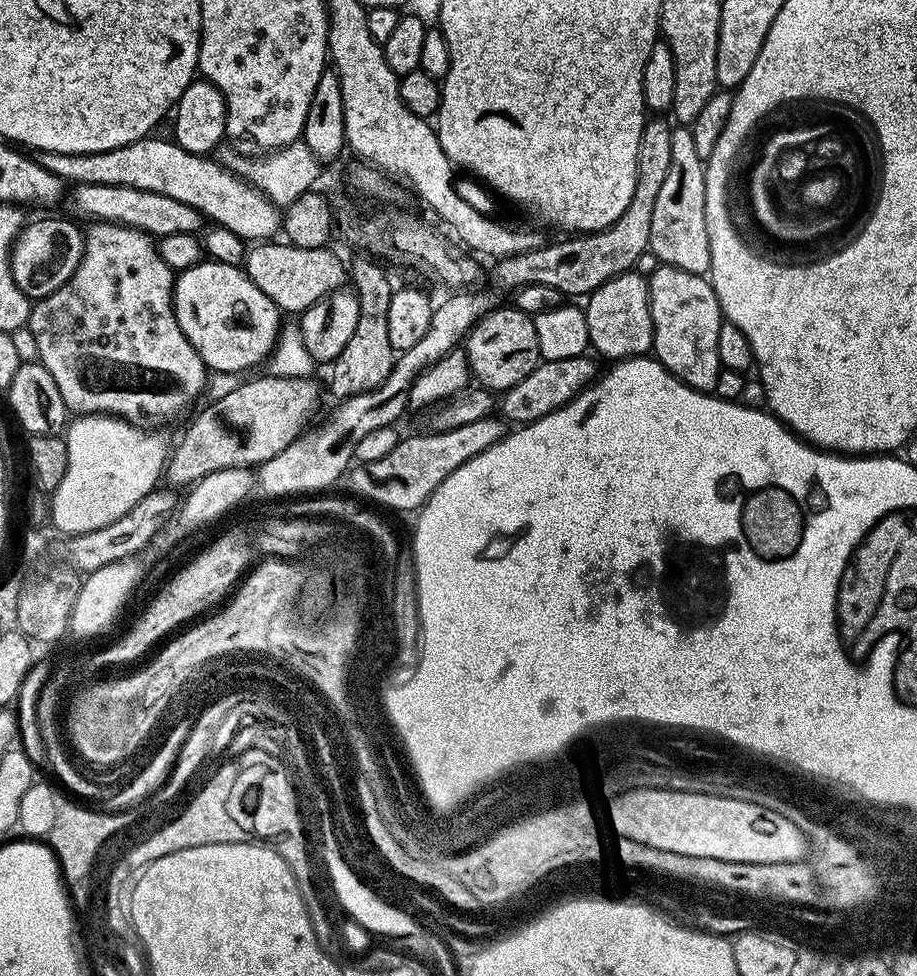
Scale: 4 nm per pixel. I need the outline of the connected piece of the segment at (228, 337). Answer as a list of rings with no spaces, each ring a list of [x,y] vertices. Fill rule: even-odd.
[[[205,258],[200,263],[183,269],[175,277],[172,289],[172,308],[176,312],[176,321],[182,326],[182,334],[198,350],[205,368],[212,372],[232,372],[244,374],[247,368],[255,364],[263,365],[272,355],[282,327],[282,313],[254,282],[244,273],[243,267],[224,265],[218,260]]]

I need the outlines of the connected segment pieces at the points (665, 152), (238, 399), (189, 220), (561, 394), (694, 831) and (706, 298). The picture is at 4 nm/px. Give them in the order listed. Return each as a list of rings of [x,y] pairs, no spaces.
[[[660,114],[645,119],[642,138],[638,142],[638,170],[634,182],[634,198],[630,198],[630,206],[622,210],[622,218],[618,218],[601,232],[572,234],[560,238],[557,244],[541,243],[540,247],[528,252],[519,252],[513,256],[502,256],[495,261],[492,268],[492,280],[498,287],[511,293],[528,284],[539,284],[554,287],[561,291],[565,298],[591,296],[602,282],[622,272],[635,269],[642,252],[648,250],[650,242],[650,221],[654,219],[654,201],[658,198],[658,190],[666,173],[670,171],[670,138],[673,125],[664,121]]]
[[[263,374],[258,378],[254,378],[252,380],[241,381],[237,387],[229,392],[228,395],[224,396],[222,399],[218,399],[216,401],[211,401],[208,404],[208,407],[205,408],[192,422],[189,426],[188,430],[183,434],[180,442],[176,442],[171,454],[169,455],[169,459],[167,461],[167,465],[165,467],[164,476],[169,485],[173,487],[179,488],[178,486],[190,486],[197,481],[199,481],[202,477],[205,477],[206,474],[213,473],[214,470],[222,470],[222,469],[234,469],[234,468],[244,468],[244,467],[257,467],[259,465],[264,464],[266,461],[269,461],[270,458],[276,457],[278,453],[281,453],[282,450],[286,448],[286,446],[290,445],[302,434],[302,431],[309,425],[308,420],[311,418],[320,398],[320,388],[314,382],[315,379],[311,377],[302,378],[302,377],[280,377],[280,376],[272,376],[269,374]]]
[[[77,184],[71,189],[72,204],[84,216],[92,216],[93,221],[107,222],[109,224],[124,224],[127,228],[139,228],[141,232],[148,233],[153,238],[161,238],[179,232],[201,231],[202,217],[198,210],[186,206],[182,202],[174,202],[174,198],[166,198],[166,194],[150,194],[146,190],[134,190],[126,186],[96,186],[94,184]]]
[[[585,354],[578,358],[558,358],[557,360],[541,360],[538,367],[530,370],[522,382],[509,388],[498,400],[498,412],[509,425],[523,426],[532,424],[538,418],[558,410],[566,402],[570,402],[597,379],[598,367],[591,360],[591,355]]]
[[[681,792],[672,796],[672,832],[668,852],[698,858],[714,858],[735,864],[794,864],[809,855],[809,843],[802,830],[766,806],[752,801]]]
[[[665,264],[653,269],[648,281],[648,301],[652,311],[652,352],[655,359],[670,374],[674,374],[683,384],[697,388],[699,392],[711,393],[718,382],[721,362],[718,358],[718,330],[722,323],[720,303],[711,283],[704,276],[690,274]]]

